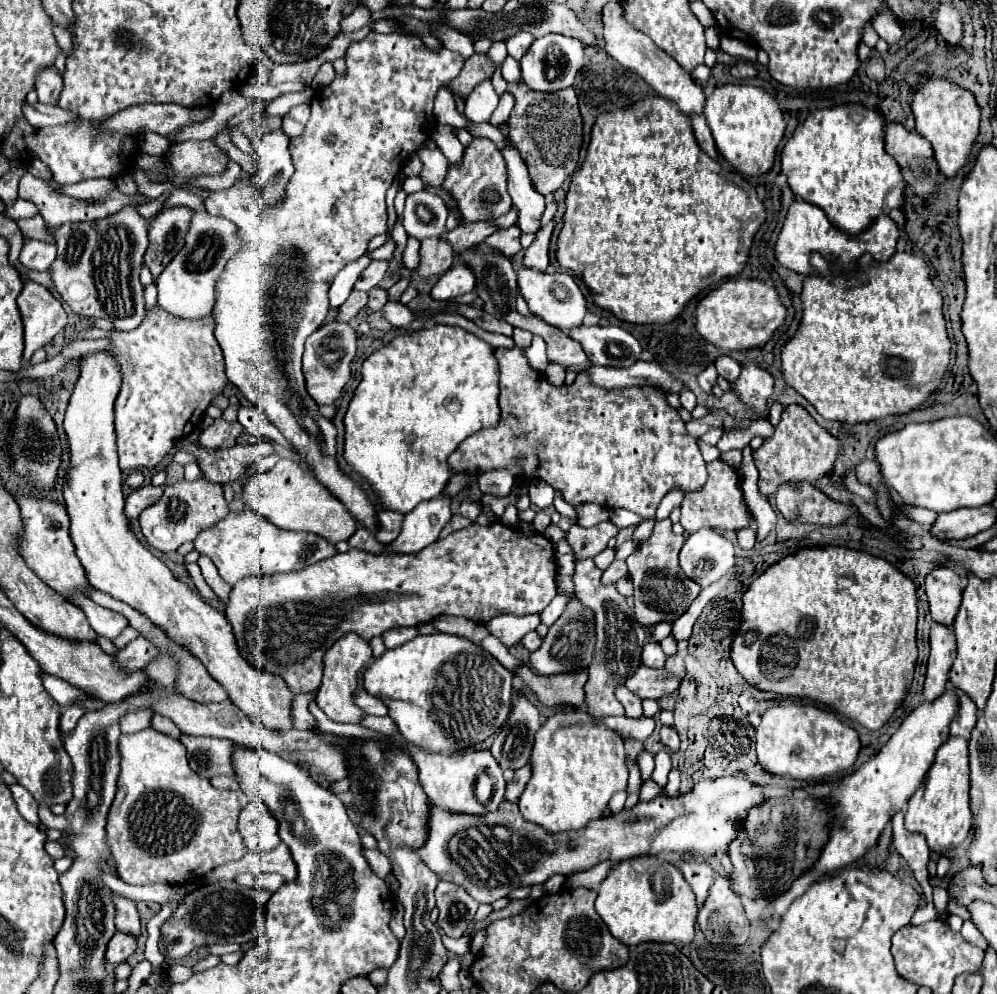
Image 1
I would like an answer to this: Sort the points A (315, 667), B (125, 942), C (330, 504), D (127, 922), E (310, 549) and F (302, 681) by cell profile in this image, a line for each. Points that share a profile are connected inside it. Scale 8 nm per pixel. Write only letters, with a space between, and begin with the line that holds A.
A F
B
C
D
E

